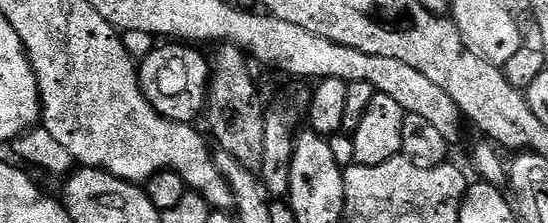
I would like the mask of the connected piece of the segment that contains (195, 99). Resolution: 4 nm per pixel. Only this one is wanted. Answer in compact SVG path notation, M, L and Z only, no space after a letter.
M163 43L152 48L138 62L139 89L161 117L190 125L195 116L204 112L207 103L207 86L211 83L211 67L208 58L198 53L198 48L187 43Z

